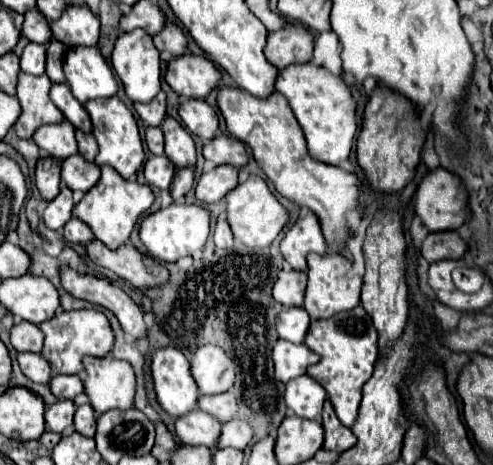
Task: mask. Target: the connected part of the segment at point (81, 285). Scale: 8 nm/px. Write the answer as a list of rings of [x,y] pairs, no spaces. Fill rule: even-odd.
[[[61,266],[59,278],[61,278],[63,288],[71,296],[111,310],[117,316],[127,336],[135,340],[147,336],[147,326],[143,322],[141,308],[119,286],[103,278],[97,278],[93,274],[81,274],[69,266]]]

